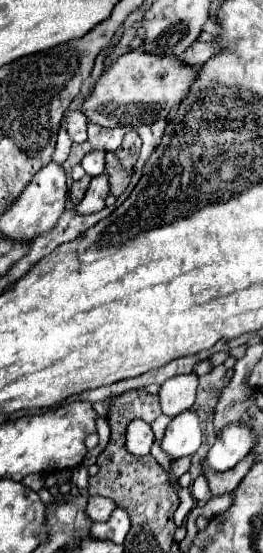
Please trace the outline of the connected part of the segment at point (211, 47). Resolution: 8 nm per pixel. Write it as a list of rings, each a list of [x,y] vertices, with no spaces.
[[[208,41],[208,43],[194,43],[192,47],[188,47],[184,51],[184,55],[180,57],[184,63],[188,65],[202,65],[208,61],[208,57],[212,53],[218,53],[222,51],[222,45],[218,45],[216,41]]]

